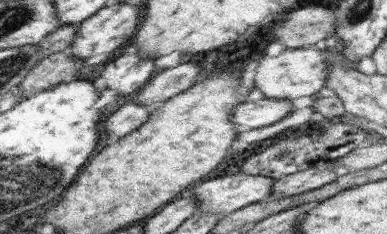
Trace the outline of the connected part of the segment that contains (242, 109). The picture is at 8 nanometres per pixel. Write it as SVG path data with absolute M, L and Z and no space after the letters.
M263 98L257 102L246 102L238 106L234 114L231 114L231 122L240 133L246 132L250 128L262 128L282 120L292 114L293 108L291 100Z

